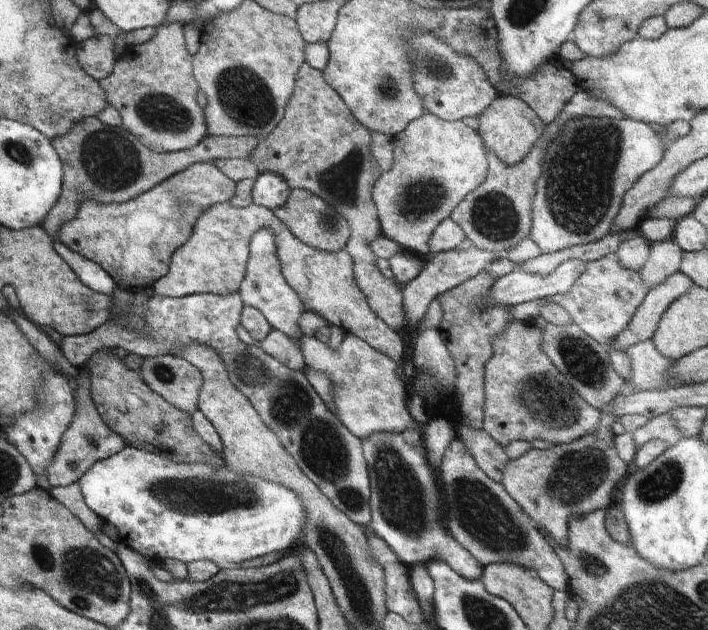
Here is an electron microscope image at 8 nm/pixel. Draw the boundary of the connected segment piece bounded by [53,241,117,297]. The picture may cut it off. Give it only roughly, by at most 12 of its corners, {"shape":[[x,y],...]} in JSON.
{"shape":[[53,241],[82,284],[111,296],[117,284],[101,266]]}

